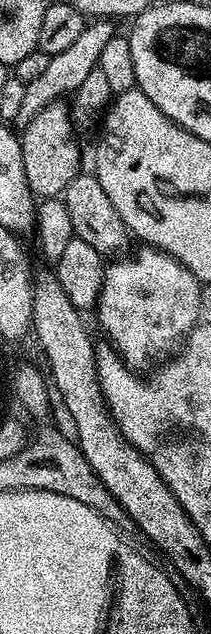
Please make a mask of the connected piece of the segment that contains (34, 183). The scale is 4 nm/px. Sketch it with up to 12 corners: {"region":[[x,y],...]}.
{"region":[[66,102],[21,131],[32,195],[62,196],[81,173]]}

